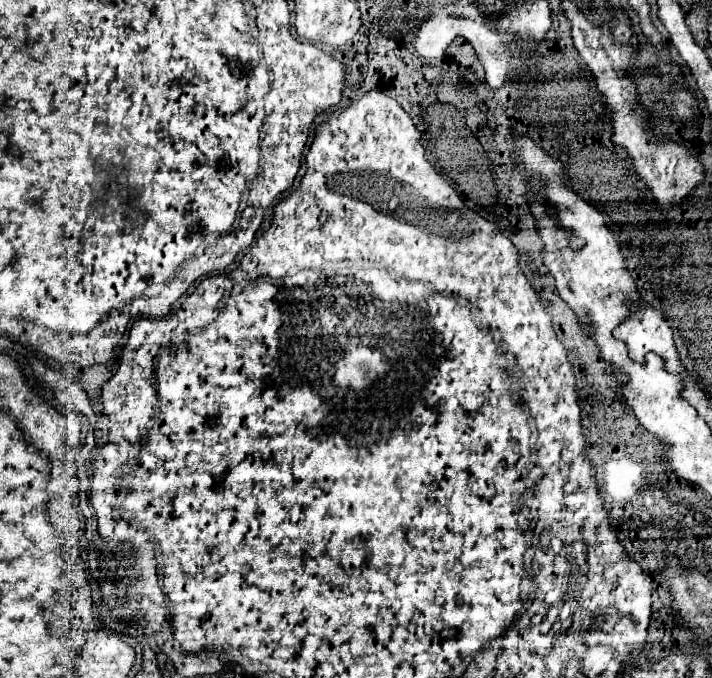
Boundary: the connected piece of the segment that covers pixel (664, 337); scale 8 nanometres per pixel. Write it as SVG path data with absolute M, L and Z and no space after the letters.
M643 304L643 308L639 308L633 318L617 326L613 336L627 344L627 352L633 361L642 364L647 352L655 352L665 358L665 368L669 372L685 374L683 364L677 358L671 328L667 326L661 312L649 304Z

